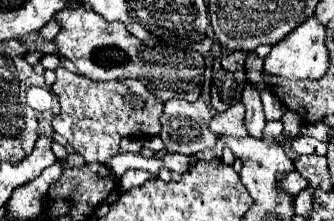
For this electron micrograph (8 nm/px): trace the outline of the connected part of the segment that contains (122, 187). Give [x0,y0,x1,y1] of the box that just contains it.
[114,170,158,194]

